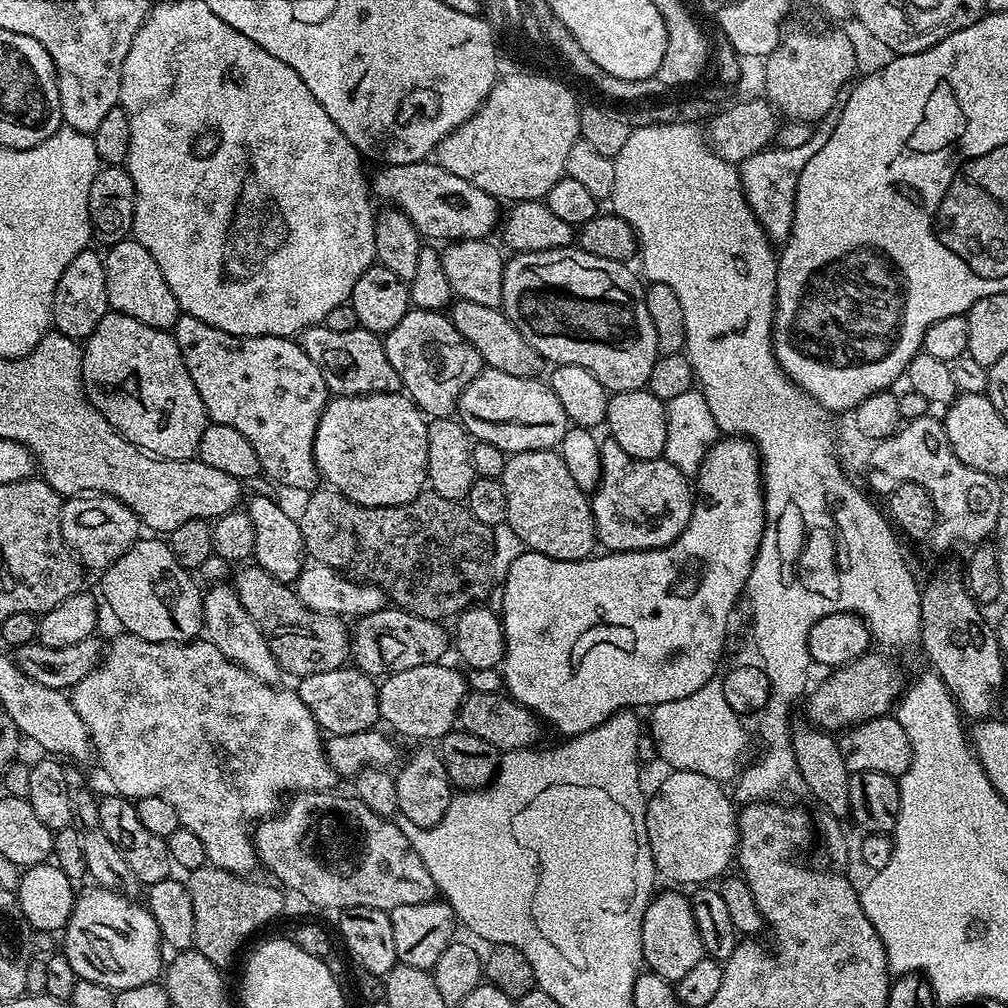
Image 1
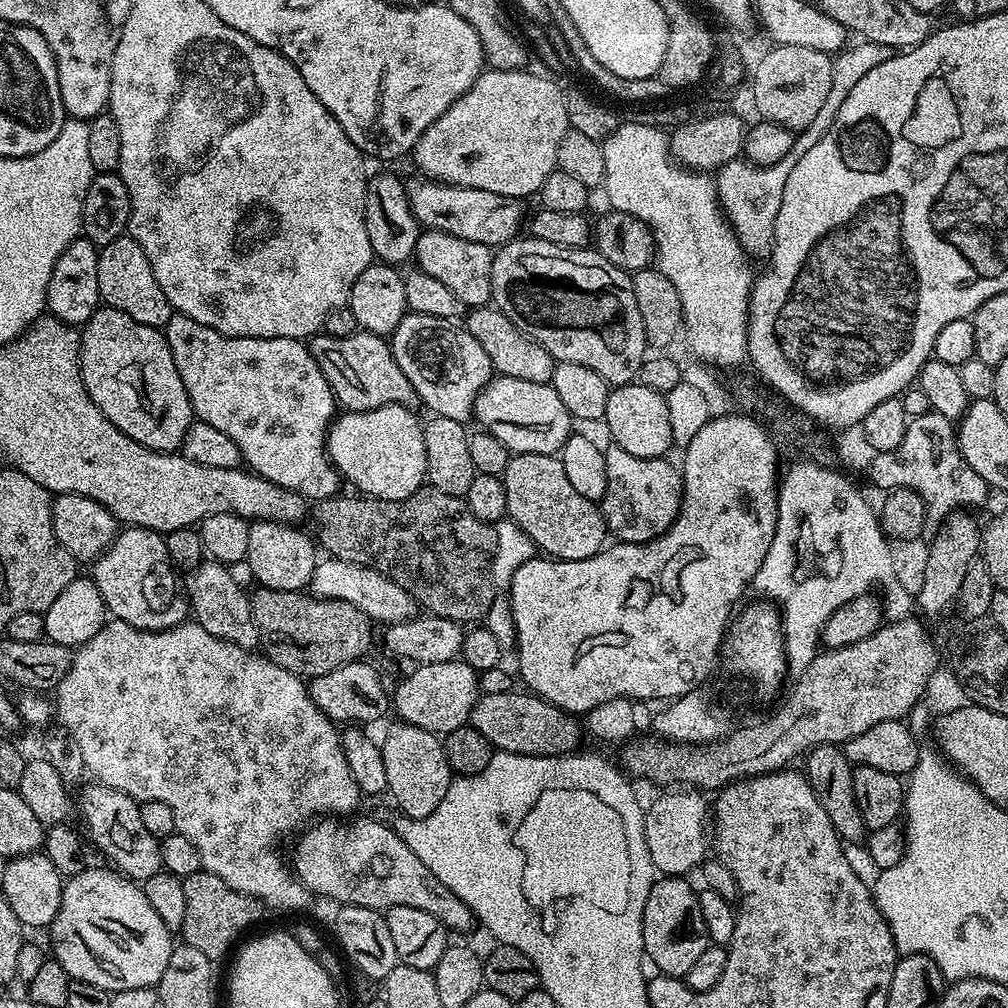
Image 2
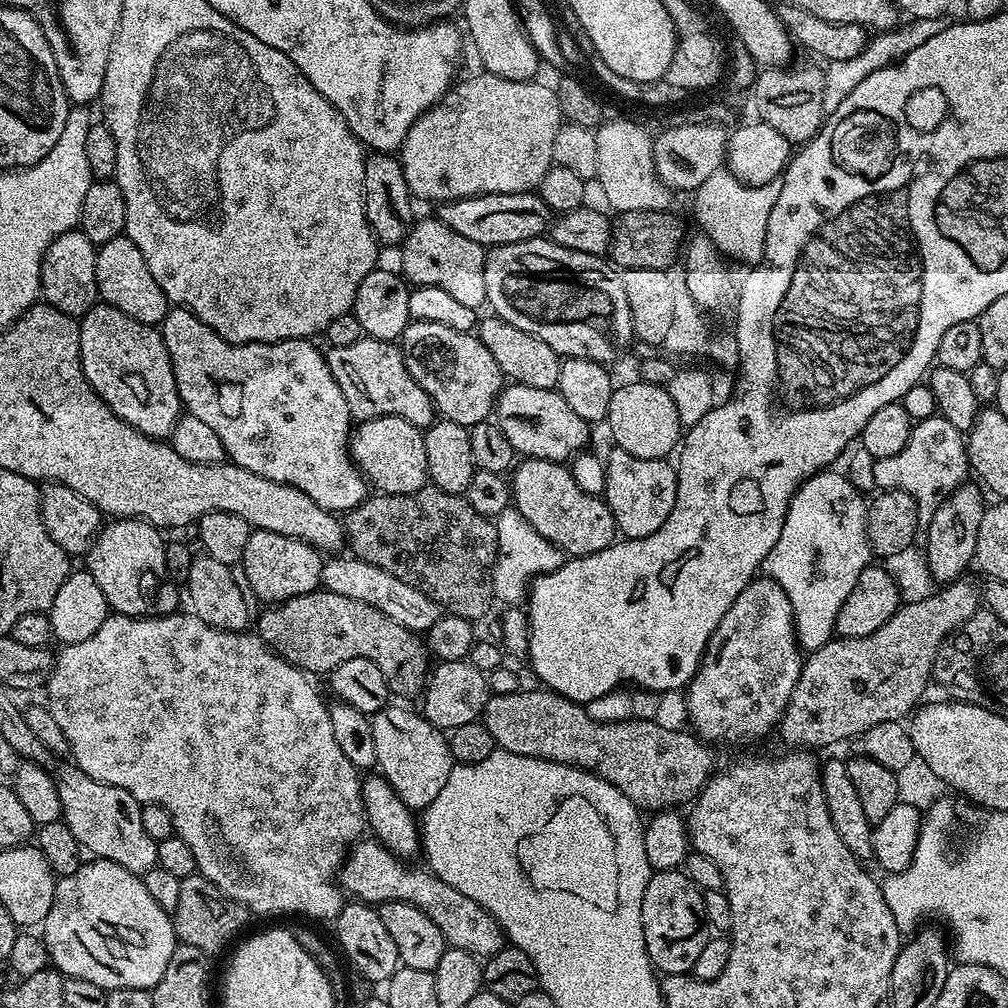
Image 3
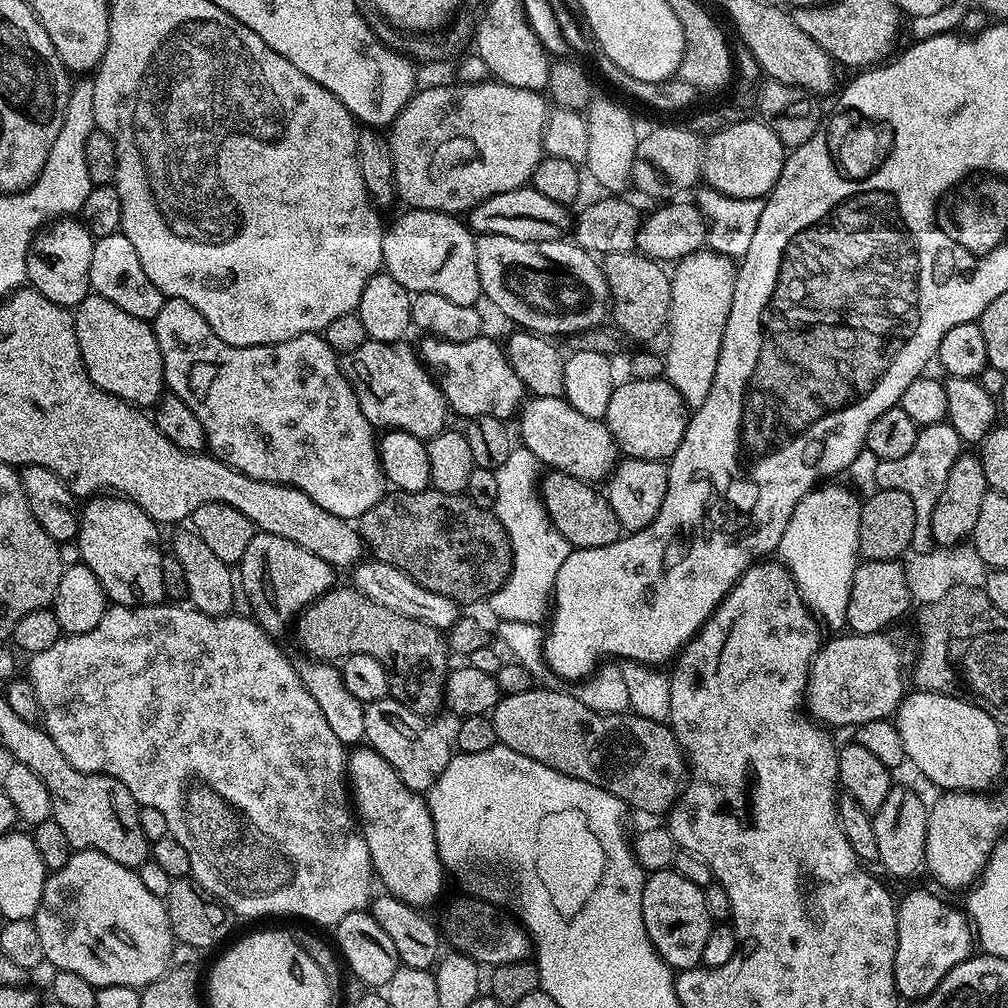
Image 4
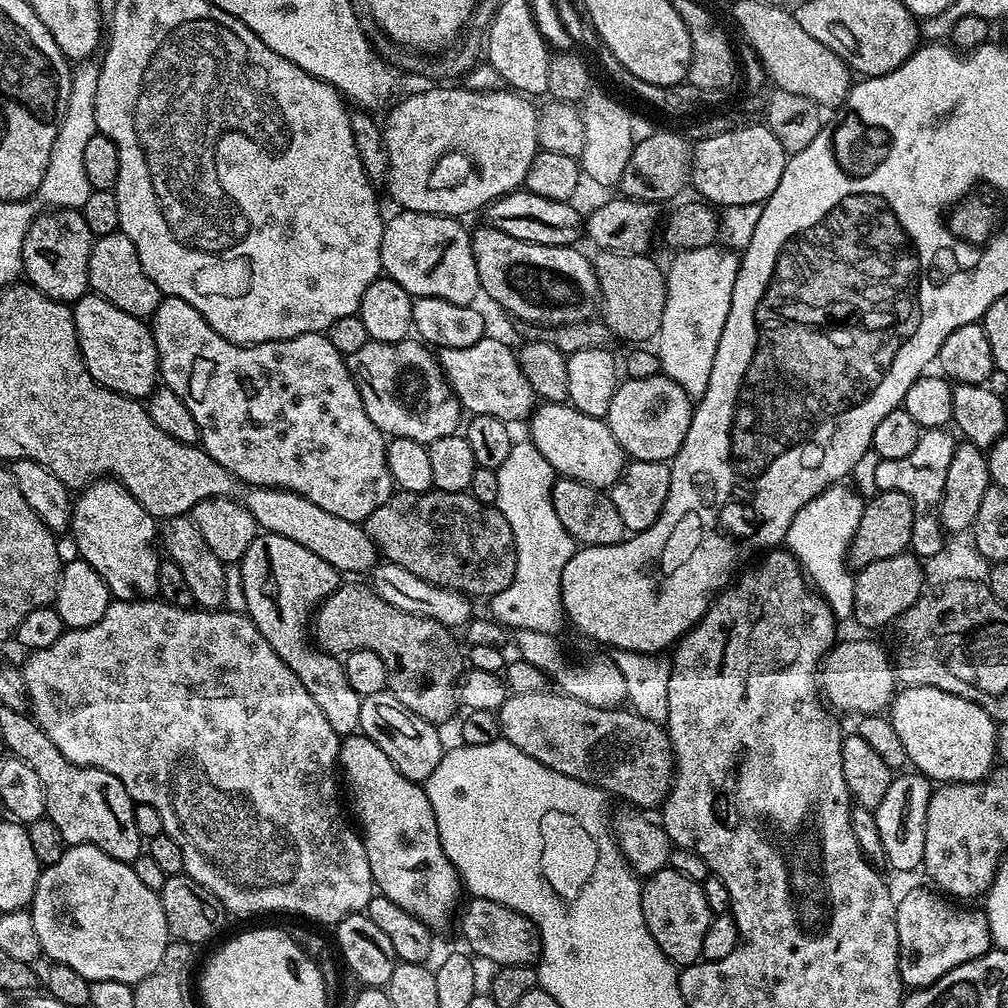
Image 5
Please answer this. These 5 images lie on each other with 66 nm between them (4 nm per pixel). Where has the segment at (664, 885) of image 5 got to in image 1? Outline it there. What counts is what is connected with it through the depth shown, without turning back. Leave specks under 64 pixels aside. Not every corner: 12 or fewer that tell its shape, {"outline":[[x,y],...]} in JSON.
{"outline":[[657,891],[642,918],[647,971],[681,980],[705,959],[692,901]]}

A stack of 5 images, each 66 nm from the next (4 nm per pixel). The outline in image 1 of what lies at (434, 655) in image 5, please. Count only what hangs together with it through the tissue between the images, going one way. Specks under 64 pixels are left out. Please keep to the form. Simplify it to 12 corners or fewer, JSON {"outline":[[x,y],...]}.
{"outline":[[254,562],[236,572],[246,614],[281,673],[345,667],[345,617],[310,610]]}

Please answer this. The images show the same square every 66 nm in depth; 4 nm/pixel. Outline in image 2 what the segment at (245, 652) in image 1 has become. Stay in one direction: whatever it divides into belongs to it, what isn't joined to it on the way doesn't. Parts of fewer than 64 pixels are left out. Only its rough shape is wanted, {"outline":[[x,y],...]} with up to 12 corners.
{"outline":[[205,559],[186,591],[195,623],[239,648],[260,635],[228,565]]}

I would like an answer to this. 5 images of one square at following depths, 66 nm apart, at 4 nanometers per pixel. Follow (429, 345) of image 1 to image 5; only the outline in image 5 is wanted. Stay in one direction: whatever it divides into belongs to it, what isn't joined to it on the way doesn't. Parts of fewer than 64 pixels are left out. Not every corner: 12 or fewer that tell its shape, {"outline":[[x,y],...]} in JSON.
{"outline":[[500,340],[439,349],[465,413],[513,422],[538,397]]}

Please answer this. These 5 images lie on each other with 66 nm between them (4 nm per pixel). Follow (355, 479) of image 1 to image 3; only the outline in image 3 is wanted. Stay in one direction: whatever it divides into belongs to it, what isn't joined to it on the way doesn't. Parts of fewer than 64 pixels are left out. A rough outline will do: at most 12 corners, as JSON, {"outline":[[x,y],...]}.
{"outline":[[406,418],[357,423],[350,451],[377,493],[429,483],[424,433]]}

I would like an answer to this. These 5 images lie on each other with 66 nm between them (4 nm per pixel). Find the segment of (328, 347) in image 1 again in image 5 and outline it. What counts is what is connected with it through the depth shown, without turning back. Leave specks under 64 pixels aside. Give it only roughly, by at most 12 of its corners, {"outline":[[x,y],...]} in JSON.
{"outline":[[419,339],[346,363],[370,422],[427,446],[460,400]]}

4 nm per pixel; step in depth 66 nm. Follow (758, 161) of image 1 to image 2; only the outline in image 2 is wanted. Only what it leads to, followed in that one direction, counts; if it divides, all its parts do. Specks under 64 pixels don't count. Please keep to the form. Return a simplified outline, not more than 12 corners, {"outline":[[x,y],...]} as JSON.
{"outline":[[865,40],[833,57],[825,105],[785,158],[717,171],[718,202],[751,257],[771,255],[786,182],[833,126],[855,83],[892,48]]}

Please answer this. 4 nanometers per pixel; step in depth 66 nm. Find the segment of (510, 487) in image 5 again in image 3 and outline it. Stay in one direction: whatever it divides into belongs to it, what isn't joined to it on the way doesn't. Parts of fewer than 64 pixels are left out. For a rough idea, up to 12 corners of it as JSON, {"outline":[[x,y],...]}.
{"outline":[[509,506],[495,519],[492,594],[525,599],[566,556]]}

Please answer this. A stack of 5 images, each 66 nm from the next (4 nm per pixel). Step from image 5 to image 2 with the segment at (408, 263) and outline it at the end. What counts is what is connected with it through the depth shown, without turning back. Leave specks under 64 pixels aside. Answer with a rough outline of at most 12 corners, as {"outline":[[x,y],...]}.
{"outline":[[421,231],[414,264],[469,309],[492,298],[487,244]]}

